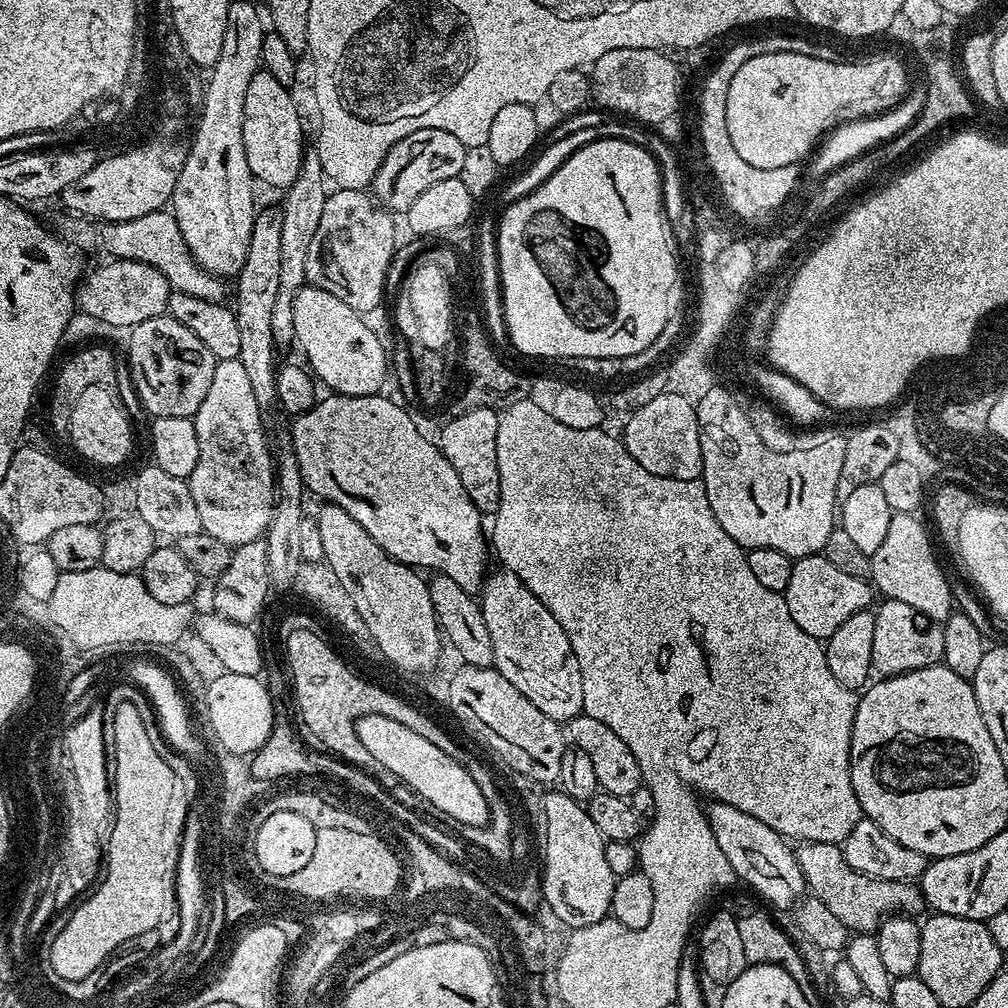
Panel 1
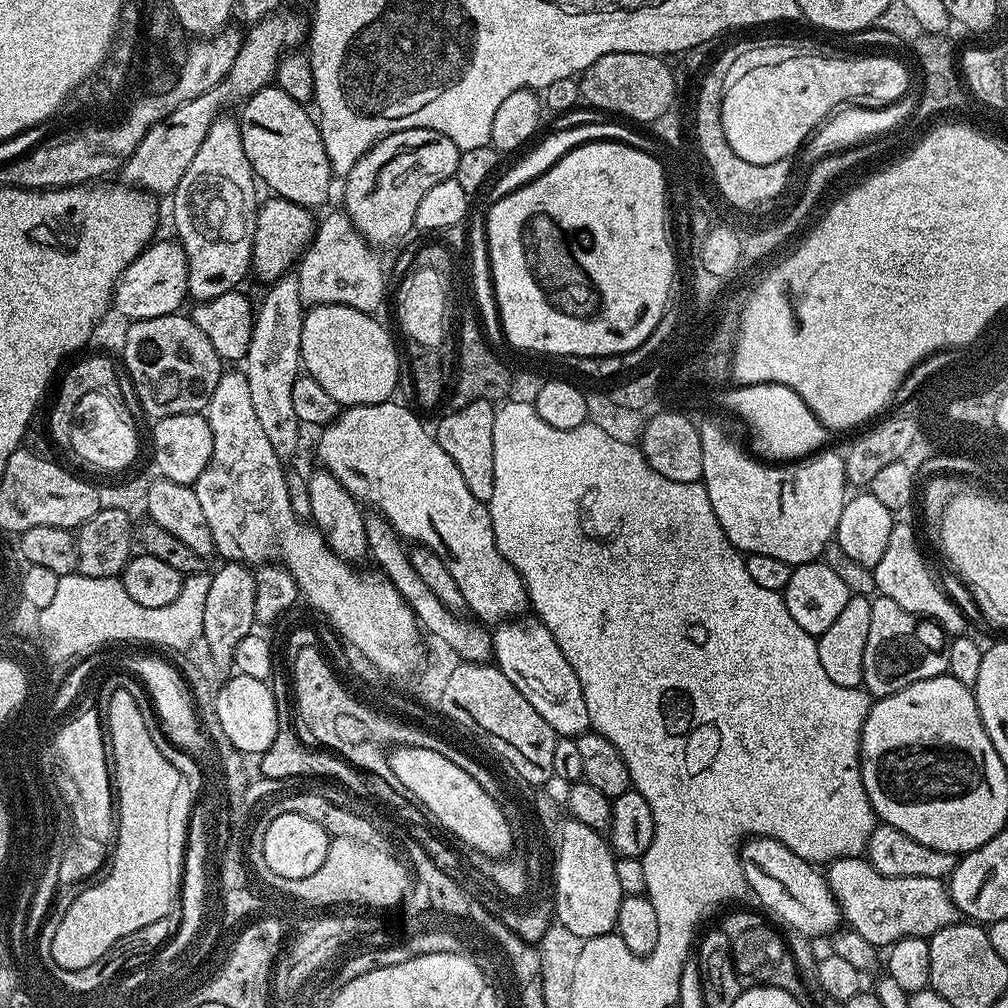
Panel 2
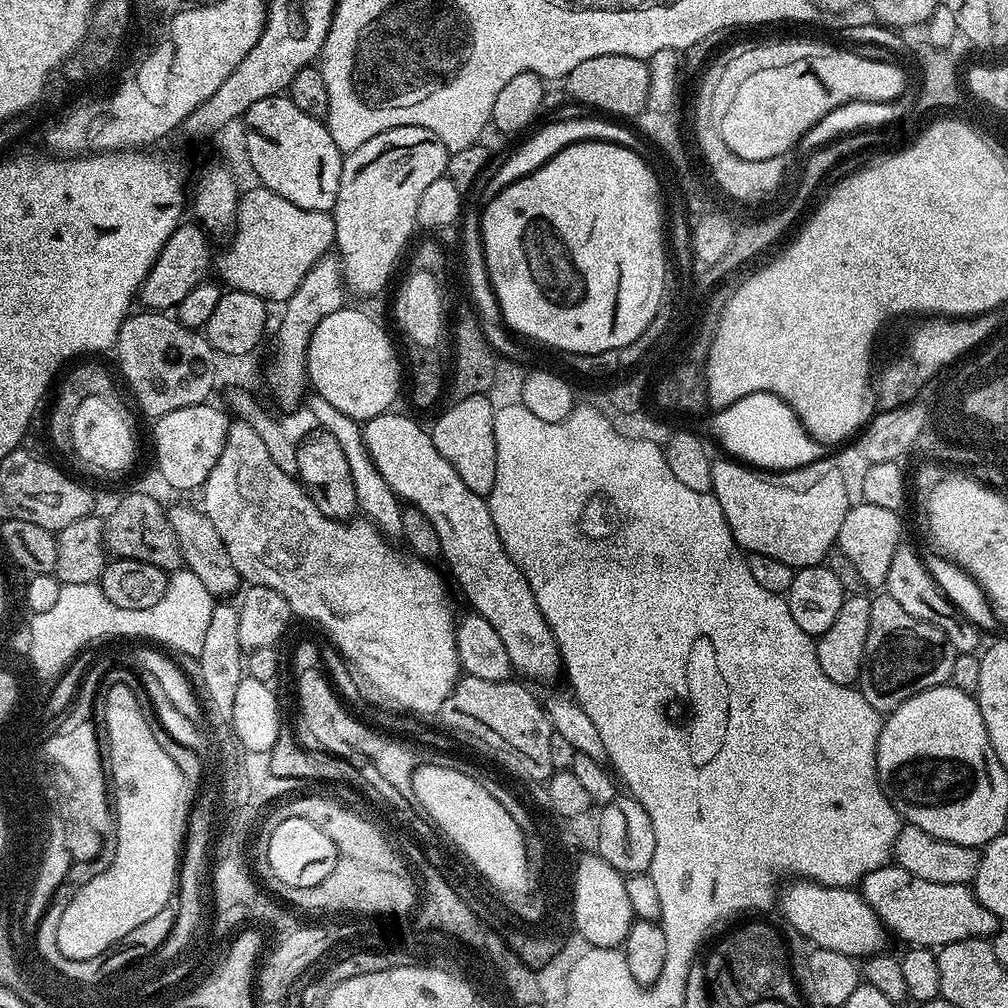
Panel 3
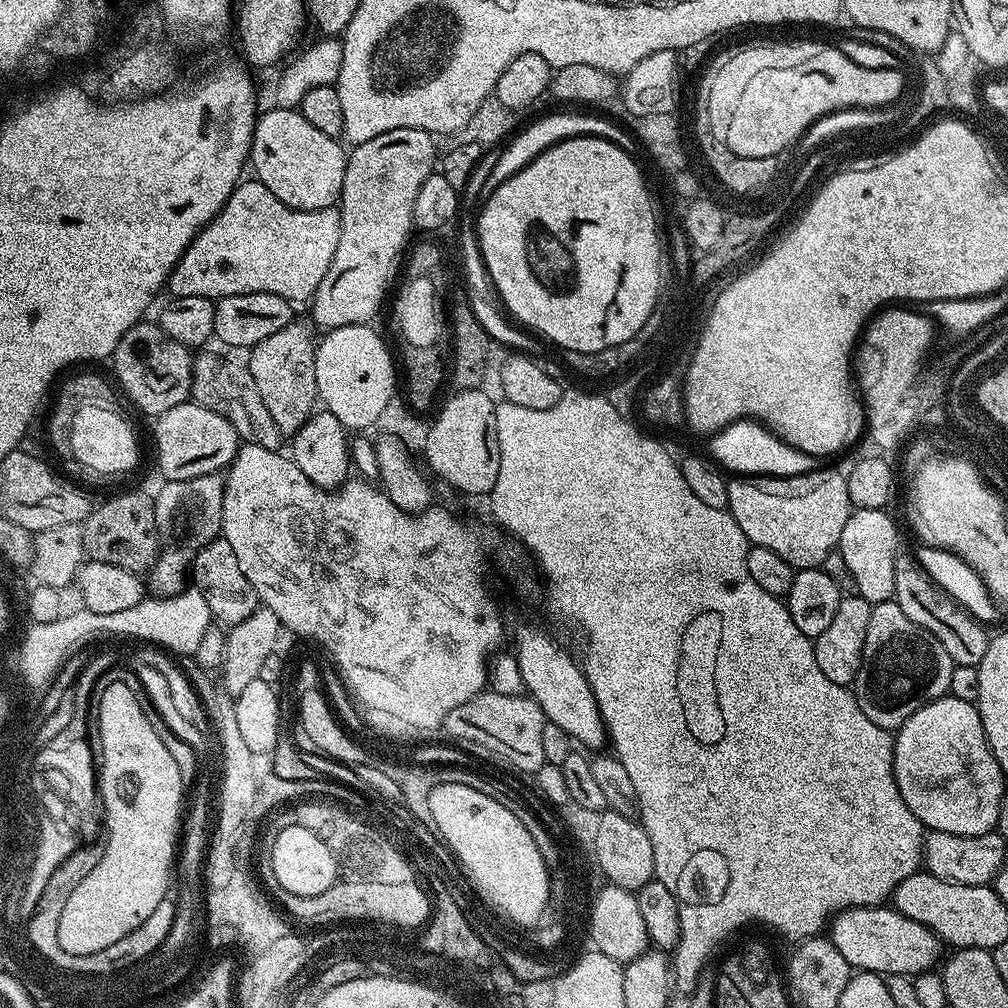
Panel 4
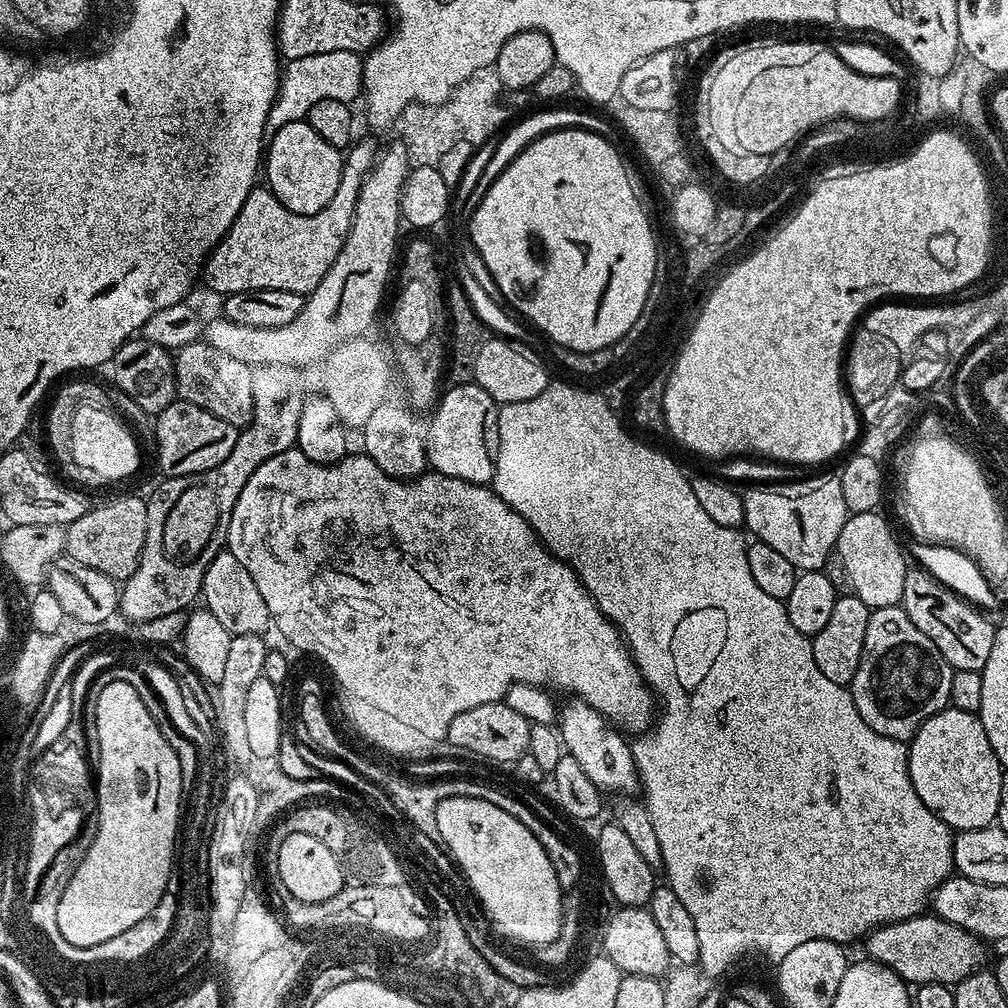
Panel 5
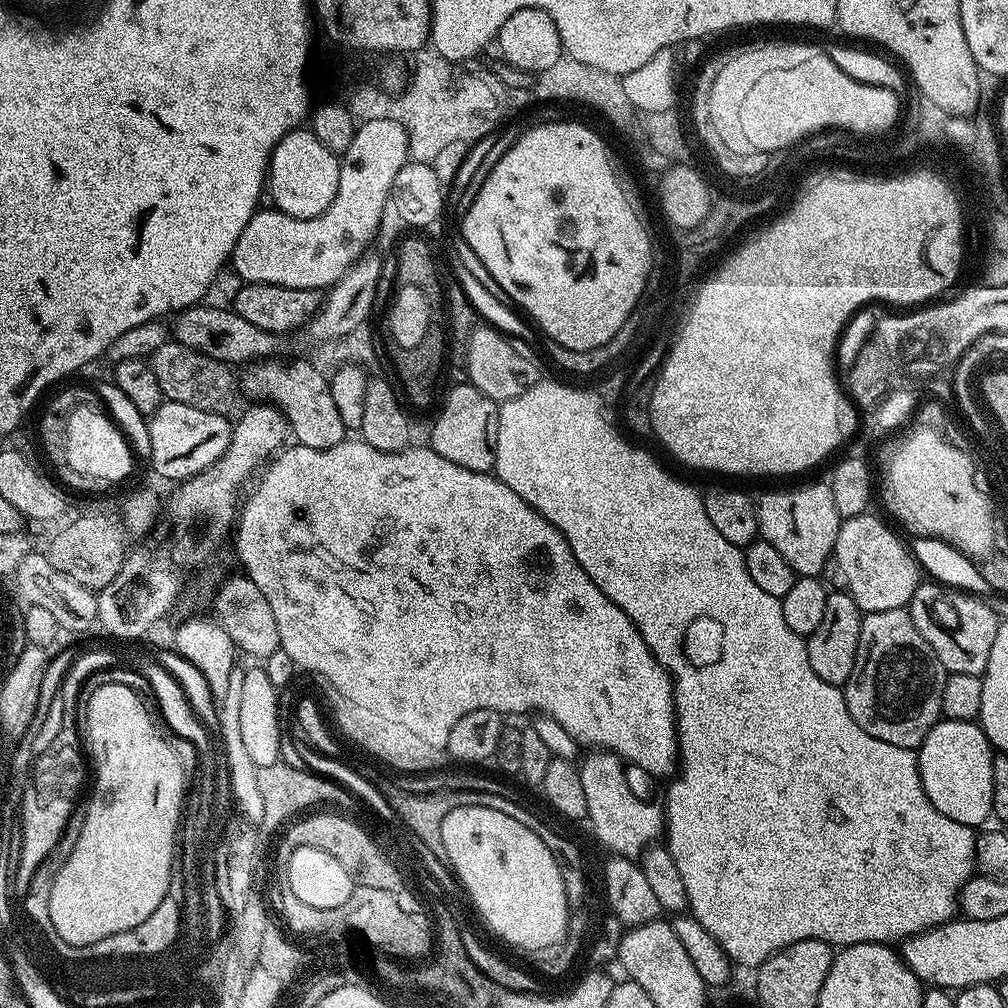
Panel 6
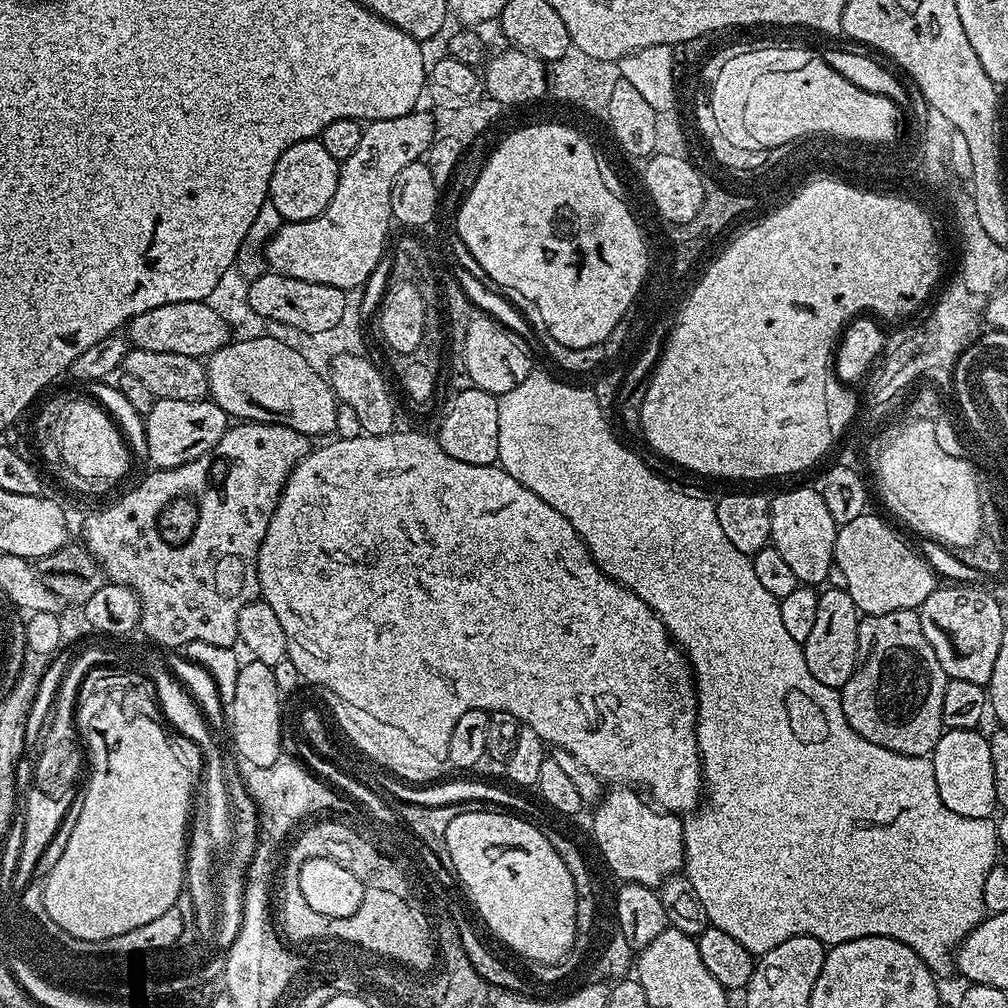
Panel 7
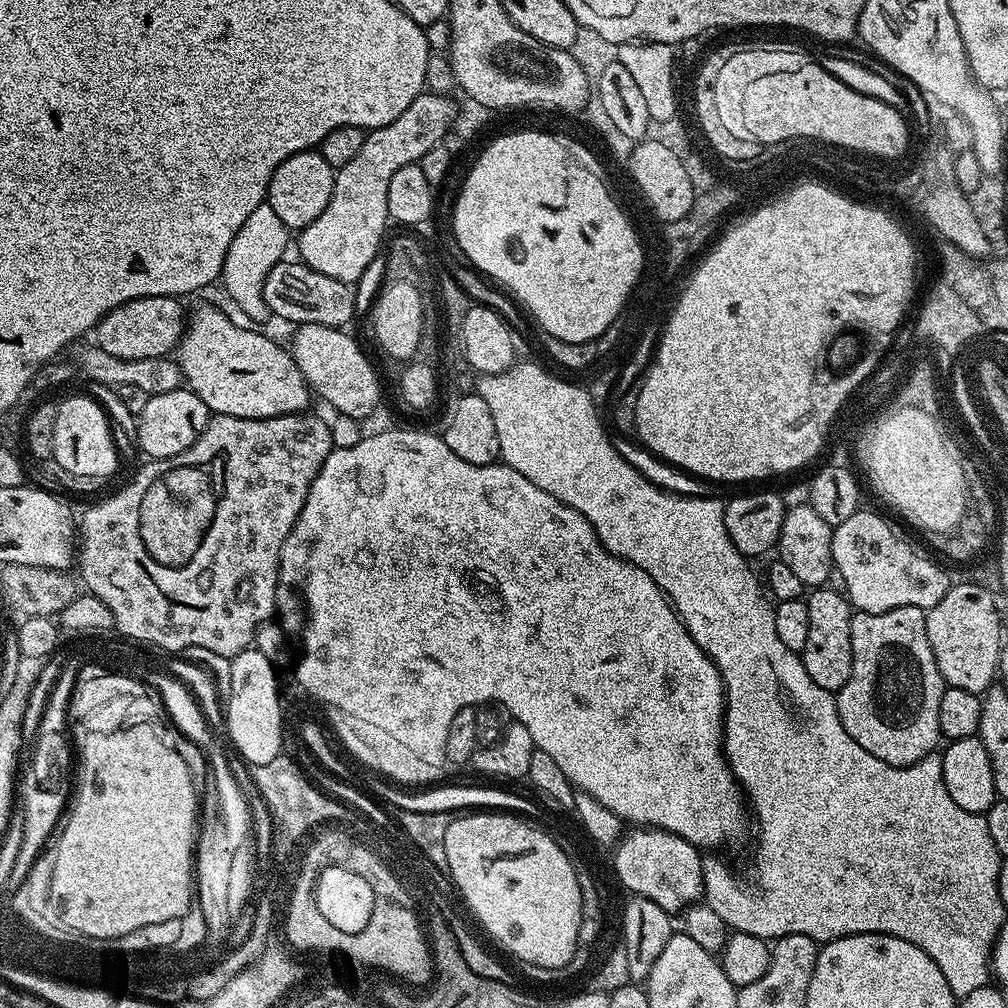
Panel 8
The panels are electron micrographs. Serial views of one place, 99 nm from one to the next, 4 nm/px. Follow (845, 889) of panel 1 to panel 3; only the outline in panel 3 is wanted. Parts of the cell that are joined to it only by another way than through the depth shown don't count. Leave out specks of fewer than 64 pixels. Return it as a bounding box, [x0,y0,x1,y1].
[858,866,998,950]

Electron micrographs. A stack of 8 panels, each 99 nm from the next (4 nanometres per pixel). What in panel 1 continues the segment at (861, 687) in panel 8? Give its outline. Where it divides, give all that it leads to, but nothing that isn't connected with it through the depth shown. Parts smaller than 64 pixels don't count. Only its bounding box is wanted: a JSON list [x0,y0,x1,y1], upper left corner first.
[873,600,944,677]

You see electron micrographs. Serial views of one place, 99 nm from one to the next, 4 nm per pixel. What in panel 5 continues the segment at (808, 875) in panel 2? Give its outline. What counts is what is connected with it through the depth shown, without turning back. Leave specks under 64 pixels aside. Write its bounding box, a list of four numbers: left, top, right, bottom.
[866,914,986,986]

